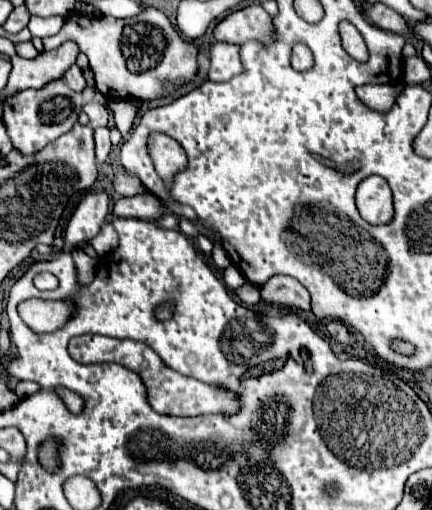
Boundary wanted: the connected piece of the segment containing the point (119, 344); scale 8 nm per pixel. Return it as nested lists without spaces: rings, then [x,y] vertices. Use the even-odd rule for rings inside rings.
[[[83,334],[69,342],[69,354],[77,358],[77,362],[115,362],[133,372],[137,372],[147,388],[149,406],[159,414],[171,416],[199,416],[209,412],[233,414],[237,410],[237,396],[215,386],[207,386],[199,380],[187,378],[175,370],[171,370],[147,344],[133,340],[115,340],[99,334]]]

